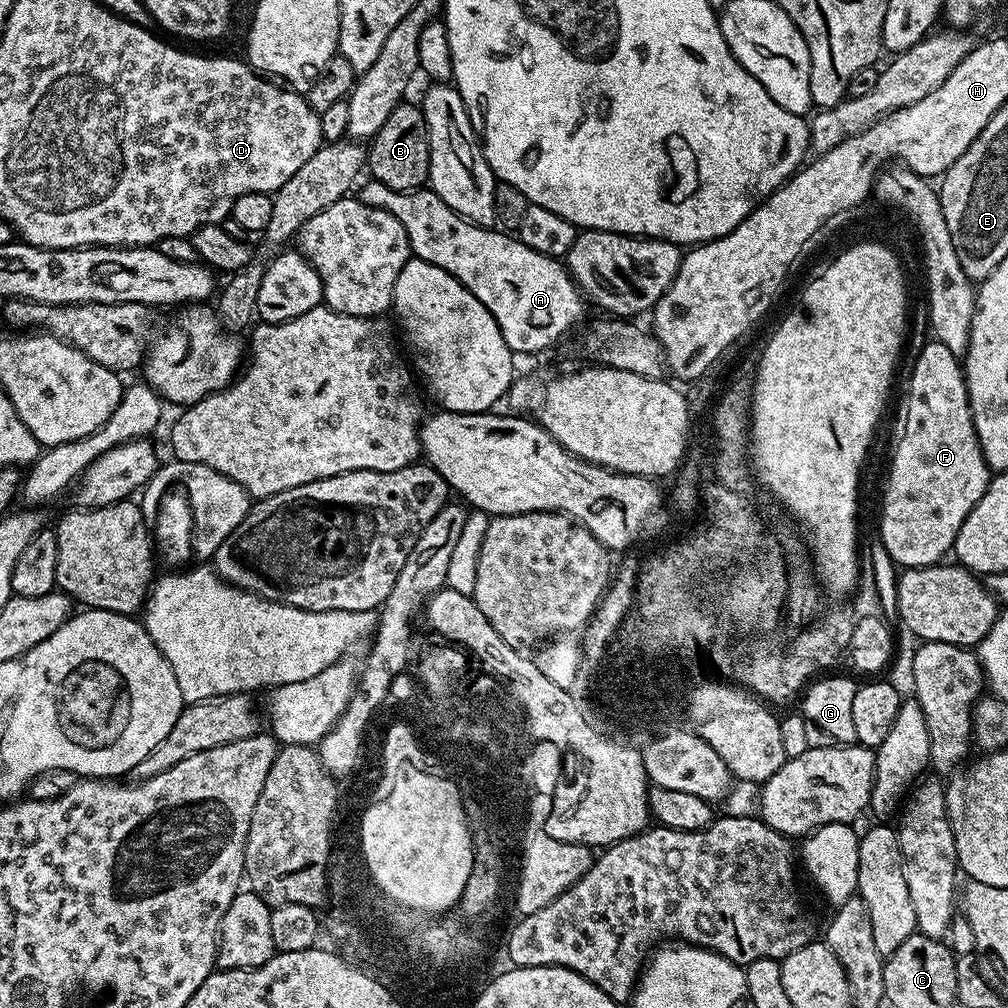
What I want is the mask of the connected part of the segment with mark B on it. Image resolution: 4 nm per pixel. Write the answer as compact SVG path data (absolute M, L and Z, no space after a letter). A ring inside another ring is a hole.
M401 102L382 122L366 148L366 168L371 179L382 182L395 192L415 192L428 184L430 142L424 109L419 103Z

